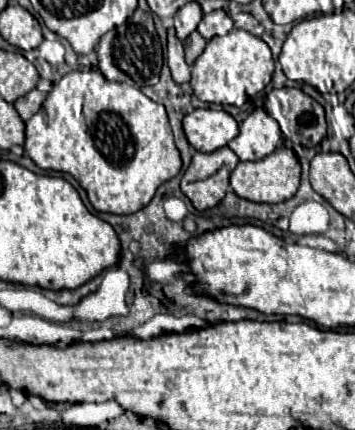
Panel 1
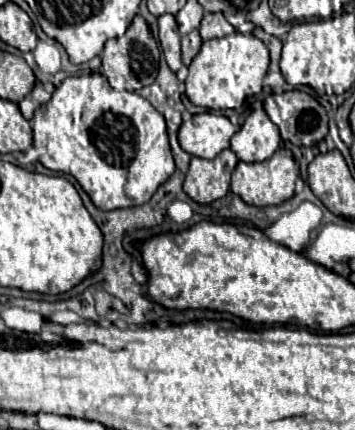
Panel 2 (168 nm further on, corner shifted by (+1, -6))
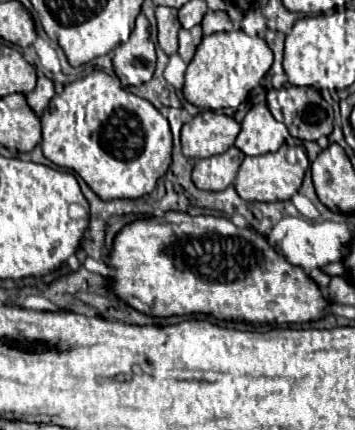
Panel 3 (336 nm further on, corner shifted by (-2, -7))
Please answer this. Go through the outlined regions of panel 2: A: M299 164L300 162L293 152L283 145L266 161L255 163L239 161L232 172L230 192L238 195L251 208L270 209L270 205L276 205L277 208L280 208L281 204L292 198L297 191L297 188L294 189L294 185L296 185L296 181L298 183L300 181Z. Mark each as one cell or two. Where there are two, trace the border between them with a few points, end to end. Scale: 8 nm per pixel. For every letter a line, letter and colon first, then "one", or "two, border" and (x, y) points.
A: one

